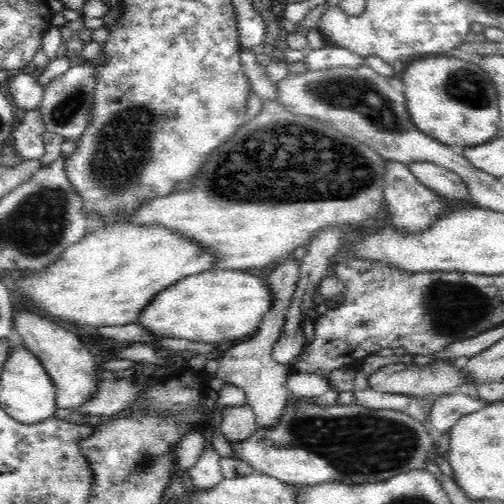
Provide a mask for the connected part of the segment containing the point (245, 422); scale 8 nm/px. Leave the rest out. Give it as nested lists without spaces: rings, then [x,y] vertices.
[[[248,403],[242,406],[224,406],[220,411],[222,421],[219,430],[229,444],[248,440],[257,428],[254,411]]]

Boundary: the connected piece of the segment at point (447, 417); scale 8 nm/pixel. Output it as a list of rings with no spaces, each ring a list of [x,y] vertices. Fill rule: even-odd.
[[[454,393],[451,395],[442,395],[439,396],[432,402],[430,413],[429,413],[429,420],[432,423],[432,426],[438,430],[438,432],[446,432],[450,430],[456,421],[471,412],[476,412],[480,410],[482,407],[485,407],[488,403],[492,402],[484,402],[480,400],[476,396],[473,395],[465,395],[464,393]]]

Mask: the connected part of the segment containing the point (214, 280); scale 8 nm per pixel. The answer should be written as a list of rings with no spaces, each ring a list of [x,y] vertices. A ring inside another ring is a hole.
[[[210,269],[188,276],[158,292],[142,312],[138,323],[163,337],[220,343],[252,335],[274,302],[265,279],[239,270]]]

